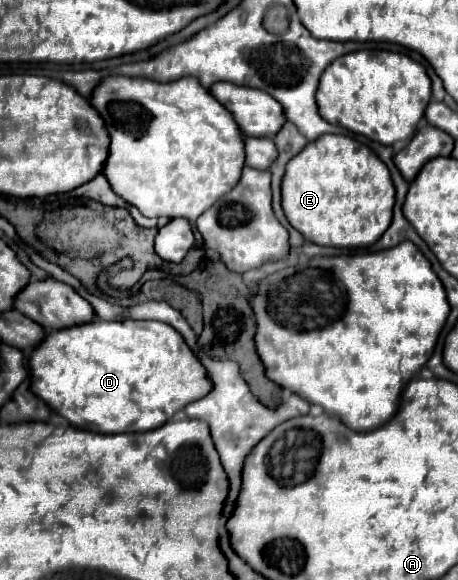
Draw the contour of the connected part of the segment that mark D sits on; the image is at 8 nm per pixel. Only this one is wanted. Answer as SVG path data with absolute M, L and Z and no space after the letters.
M95 318L91 322L51 332L43 338L29 356L31 392L39 396L53 412L61 414L75 428L95 434L123 434L155 430L175 412L183 410L193 400L203 398L211 390L207 372L185 344L183 336L163 322L119 320L107 322Z

